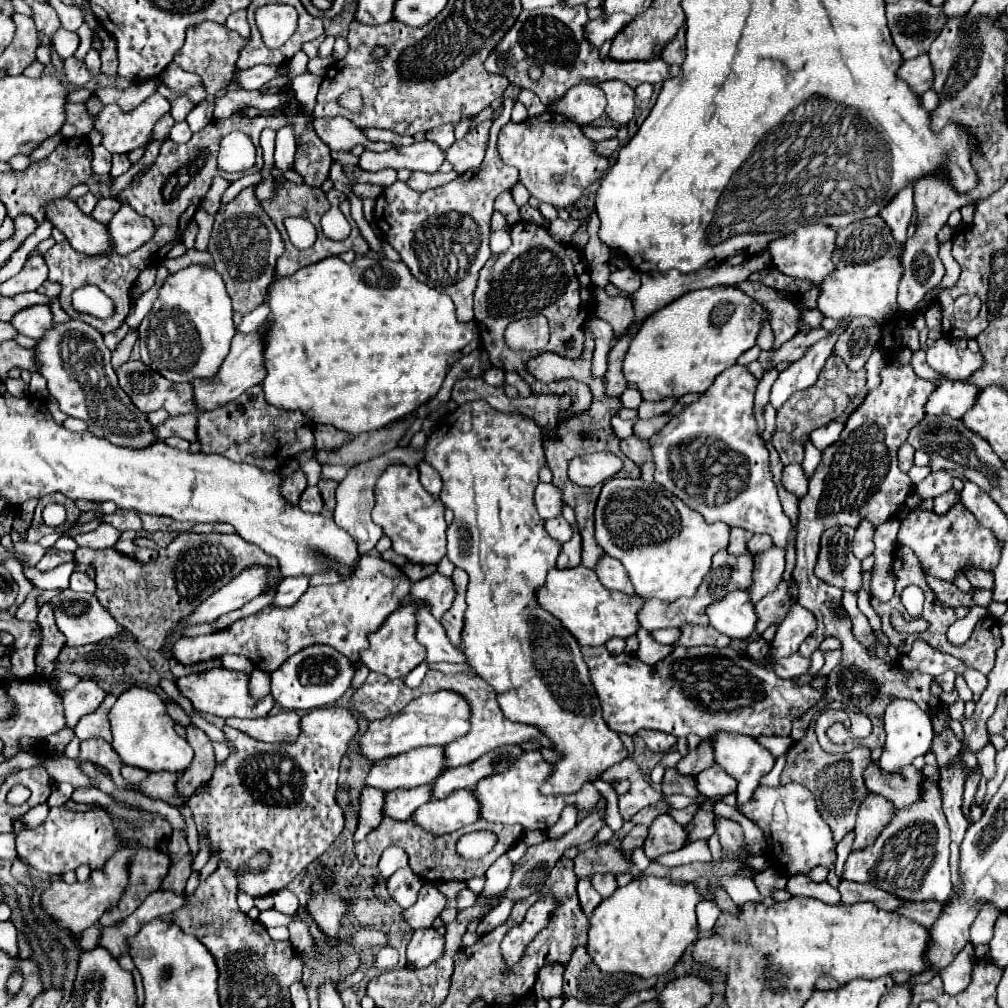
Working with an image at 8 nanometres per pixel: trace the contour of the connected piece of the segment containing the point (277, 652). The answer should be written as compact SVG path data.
M361 555L357 571L351 579L337 585L309 587L293 607L265 607L255 615L239 619L229 627L201 635L185 637L173 647L173 657L183 665L193 665L209 659L231 655L247 657L261 671L275 671L293 653L323 643L343 653L353 663L359 661L359 651L369 647L369 635L377 631L383 621L399 607L399 599L409 595L411 581L391 563L377 555Z

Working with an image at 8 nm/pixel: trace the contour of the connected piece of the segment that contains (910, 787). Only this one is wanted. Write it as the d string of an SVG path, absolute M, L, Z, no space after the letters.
M871 763L863 771L863 781L869 791L885 797L895 807L907 807L919 799L919 769L913 765L907 765L895 773L885 773L879 769L877 763Z

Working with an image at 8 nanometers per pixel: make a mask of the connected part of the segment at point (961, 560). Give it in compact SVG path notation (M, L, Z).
M957 503L945 515L916 507L901 521L897 541L901 545L907 545L917 555L927 575L943 581L955 581L955 577L959 577L969 565L993 571L1001 559L1001 543L997 541L993 531L981 527L973 513L963 507L963 503Z

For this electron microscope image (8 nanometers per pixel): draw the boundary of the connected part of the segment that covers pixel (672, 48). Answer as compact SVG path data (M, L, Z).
M681 29L677 33L677 37L663 49L661 59L669 65L673 65L673 63L681 65L685 61L685 29Z

